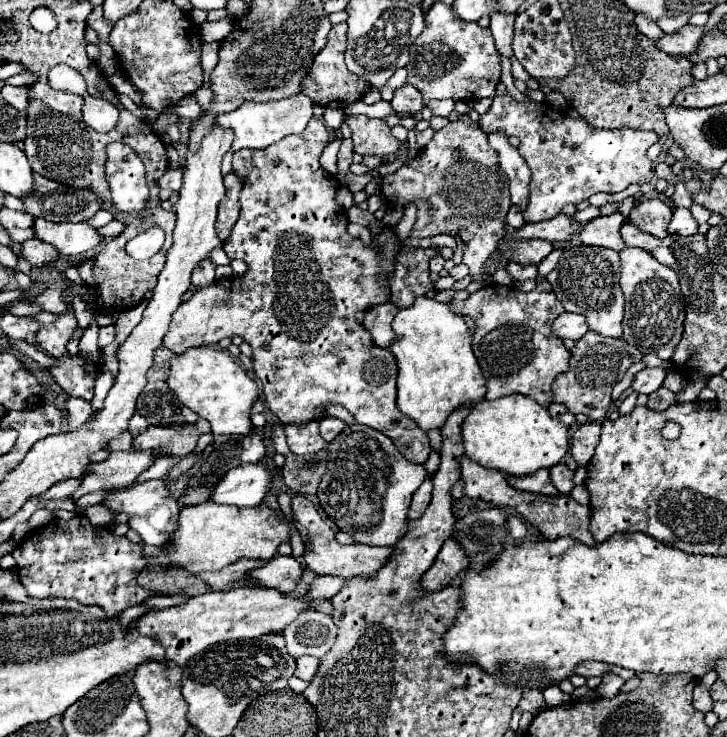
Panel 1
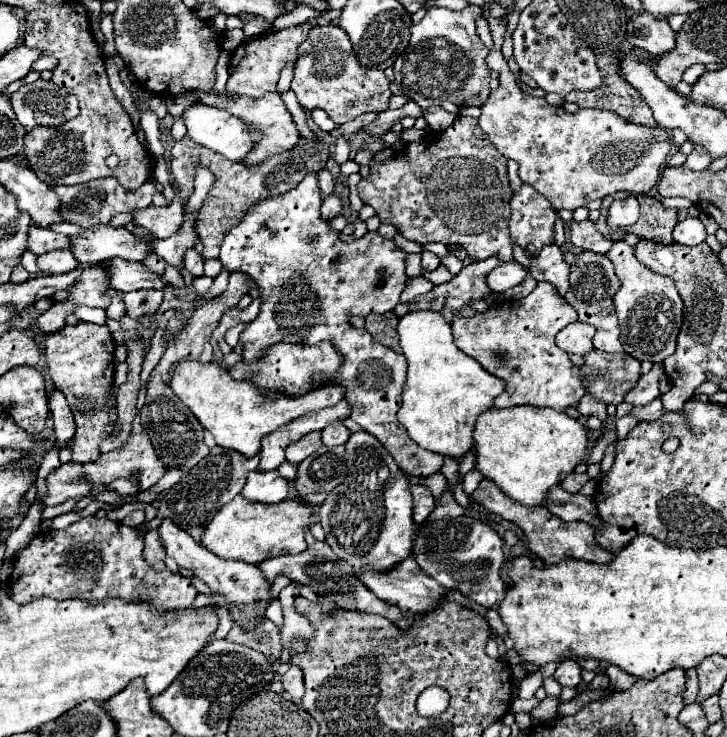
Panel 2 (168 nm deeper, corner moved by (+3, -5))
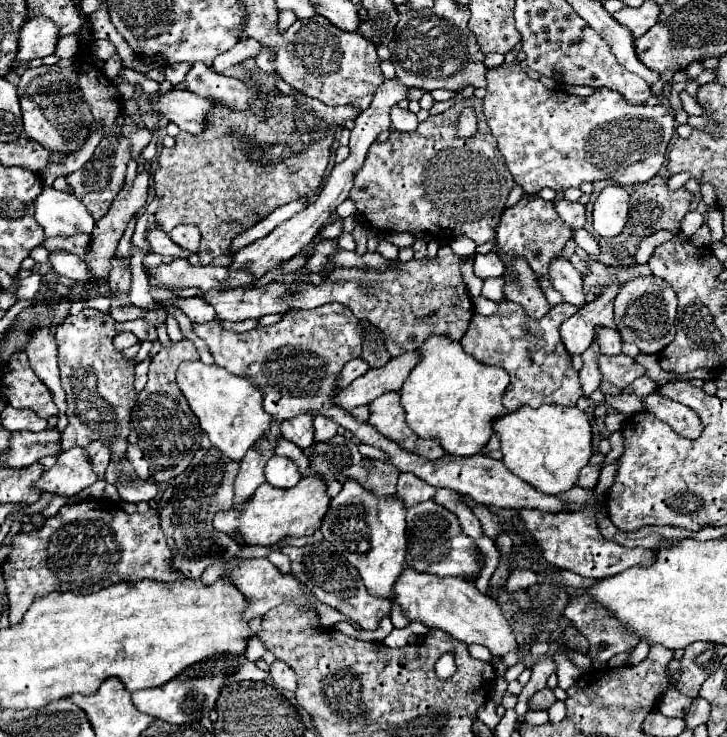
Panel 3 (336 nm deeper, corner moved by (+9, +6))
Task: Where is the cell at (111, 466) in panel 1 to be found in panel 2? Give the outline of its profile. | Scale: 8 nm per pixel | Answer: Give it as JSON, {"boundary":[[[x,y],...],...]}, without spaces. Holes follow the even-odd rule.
{"boundary":[[[67,463],[53,469],[47,475],[47,495],[43,505],[59,505],[71,497],[81,497],[91,487],[83,481],[83,469],[79,463]]]}

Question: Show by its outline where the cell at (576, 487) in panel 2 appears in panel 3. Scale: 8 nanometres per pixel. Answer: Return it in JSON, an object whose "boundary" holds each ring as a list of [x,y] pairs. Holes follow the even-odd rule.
{"boundary":[[[587,464],[585,468],[581,468],[581,476],[577,480],[577,486],[581,488],[595,488],[597,478],[599,478],[599,466],[597,464]]]}

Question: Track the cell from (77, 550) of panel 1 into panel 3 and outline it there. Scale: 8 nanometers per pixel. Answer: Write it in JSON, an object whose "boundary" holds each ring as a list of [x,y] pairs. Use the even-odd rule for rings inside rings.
{"boundary":[[[105,498],[85,500],[77,502],[73,506],[61,506],[61,510],[47,518],[45,524],[29,534],[15,534],[13,536],[13,550],[7,556],[3,564],[3,576],[7,584],[7,594],[11,602],[9,620],[11,624],[21,622],[23,614],[31,606],[31,602],[37,596],[45,596],[49,592],[75,592],[75,594],[91,594],[105,586],[117,584],[117,582],[137,582],[143,578],[149,580],[161,580],[161,582],[175,582],[185,580],[183,572],[175,570],[171,564],[171,550],[167,548],[165,536],[159,528],[159,514],[157,510],[149,508],[143,514],[127,514],[119,508],[115,502],[107,502]]]}

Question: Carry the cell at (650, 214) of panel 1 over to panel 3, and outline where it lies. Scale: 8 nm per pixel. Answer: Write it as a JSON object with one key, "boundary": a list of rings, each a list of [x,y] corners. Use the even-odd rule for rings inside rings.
{"boundary":[[[657,174],[655,178],[651,178],[651,180],[645,182],[645,184],[633,184],[633,186],[627,186],[625,190],[627,190],[629,196],[631,196],[631,208],[629,208],[629,220],[627,220],[627,226],[623,228],[623,232],[621,232],[619,236],[615,236],[615,238],[601,238],[601,236],[599,236],[599,240],[598,235],[595,233],[592,226],[593,204],[603,188],[615,185],[616,183],[612,180],[595,182],[595,184],[593,184],[593,192],[591,192],[589,203],[586,205],[587,218],[584,229],[595,237],[603,250],[609,252],[609,248],[611,248],[611,250],[625,248],[629,254],[635,254],[635,252],[637,252],[637,244],[639,244],[639,238],[641,238],[641,236],[649,236],[649,234],[655,234],[655,232],[659,232],[659,230],[669,230],[669,232],[675,232],[675,234],[677,234],[677,232],[679,232],[679,222],[681,222],[681,218],[685,216],[685,212],[689,210],[689,204],[691,204],[693,194],[687,192],[685,188],[669,190],[667,184],[665,184],[665,180],[667,180],[667,176]]]}

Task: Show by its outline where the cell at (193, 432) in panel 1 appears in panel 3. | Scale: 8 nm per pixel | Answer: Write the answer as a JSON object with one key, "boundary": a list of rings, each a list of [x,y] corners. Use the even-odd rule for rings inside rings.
{"boundary":[[[77,446],[67,452],[61,452],[57,464],[53,468],[49,468],[37,480],[35,488],[41,492],[73,496],[73,494],[81,492],[83,488],[95,484],[95,480],[97,480],[97,474],[87,456],[87,450]]]}

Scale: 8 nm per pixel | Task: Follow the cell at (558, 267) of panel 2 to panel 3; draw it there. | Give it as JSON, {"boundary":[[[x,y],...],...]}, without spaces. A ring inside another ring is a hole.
{"boundary":[[[555,256],[549,262],[549,280],[551,280],[553,288],[563,296],[565,302],[569,302],[577,308],[587,304],[587,296],[581,292],[583,290],[581,274],[563,256]]]}

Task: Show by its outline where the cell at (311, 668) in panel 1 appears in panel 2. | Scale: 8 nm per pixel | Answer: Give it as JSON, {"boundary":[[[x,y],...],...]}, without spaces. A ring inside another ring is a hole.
{"boundary":[[[289,667],[289,671],[281,677],[283,689],[291,695],[293,701],[299,701],[303,697],[303,673],[299,671],[299,667]]]}

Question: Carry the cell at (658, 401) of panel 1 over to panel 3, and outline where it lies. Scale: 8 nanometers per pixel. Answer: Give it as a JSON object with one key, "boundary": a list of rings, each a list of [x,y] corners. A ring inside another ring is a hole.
{"boundary":[[[621,392],[617,396],[605,396],[605,404],[613,406],[617,412],[623,412],[625,416],[633,416],[645,410],[645,402],[639,396],[633,396],[627,392]]]}

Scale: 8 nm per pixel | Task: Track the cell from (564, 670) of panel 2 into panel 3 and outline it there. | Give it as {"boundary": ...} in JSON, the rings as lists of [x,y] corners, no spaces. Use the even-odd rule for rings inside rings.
{"boundary":[[[543,656],[541,660],[537,660],[537,662],[531,666],[531,670],[533,670],[533,676],[531,676],[531,680],[523,686],[523,690],[521,690],[521,694],[518,696],[518,703],[515,707],[518,716],[522,716],[527,712],[525,711],[525,703],[527,703],[527,700],[529,700],[535,692],[539,692],[541,688],[545,688],[547,678],[557,672],[557,664],[555,664],[553,656]]]}

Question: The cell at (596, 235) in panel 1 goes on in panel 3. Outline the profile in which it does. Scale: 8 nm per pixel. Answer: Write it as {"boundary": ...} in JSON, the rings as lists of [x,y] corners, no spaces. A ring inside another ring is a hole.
{"boundary":[[[557,200],[555,210],[561,216],[561,220],[573,230],[573,228],[583,228],[585,224],[585,206],[579,202],[567,202],[567,200]]]}

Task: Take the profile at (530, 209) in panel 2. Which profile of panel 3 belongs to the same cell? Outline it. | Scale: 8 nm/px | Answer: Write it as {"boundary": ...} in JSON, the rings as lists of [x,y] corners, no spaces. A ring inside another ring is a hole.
{"boundary":[[[523,194],[523,198],[507,208],[501,214],[501,222],[497,226],[497,246],[507,254],[507,256],[523,256],[529,266],[535,270],[537,276],[547,274],[547,264],[551,256],[561,254],[565,242],[571,238],[571,230],[567,224],[557,216],[555,204],[541,200],[535,194]]]}

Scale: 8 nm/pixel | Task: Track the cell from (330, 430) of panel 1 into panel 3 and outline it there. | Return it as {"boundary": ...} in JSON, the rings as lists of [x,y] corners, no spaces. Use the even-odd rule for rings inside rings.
{"boundary":[[[321,414],[315,416],[313,426],[315,426],[315,442],[329,440],[331,436],[337,434],[337,428],[339,428],[337,424],[333,424],[333,420],[329,420],[327,416],[321,416]]]}

